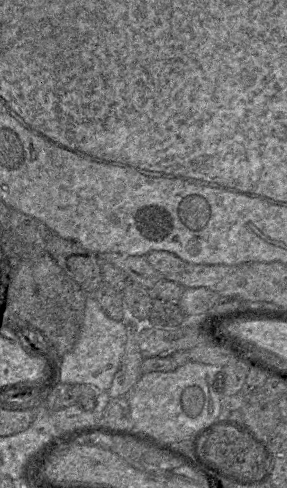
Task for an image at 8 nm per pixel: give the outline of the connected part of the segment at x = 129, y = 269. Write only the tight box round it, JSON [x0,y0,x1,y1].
[98,253,161,289]

